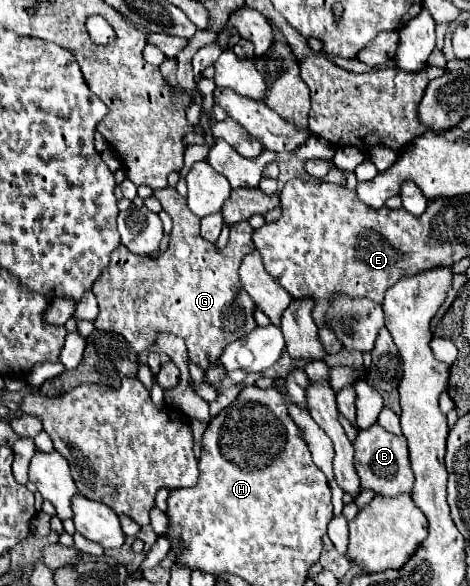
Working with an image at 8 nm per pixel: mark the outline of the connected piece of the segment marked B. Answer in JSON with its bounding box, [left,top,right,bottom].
[355,424,413,496]

